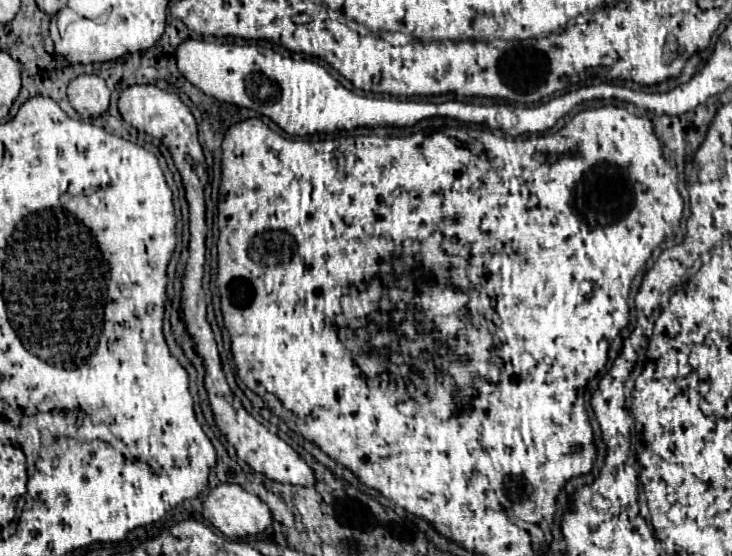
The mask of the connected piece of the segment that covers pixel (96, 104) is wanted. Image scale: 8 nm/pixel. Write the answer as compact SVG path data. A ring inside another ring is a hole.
M84 74L68 84L68 100L84 120L92 120L108 110L110 90L100 76Z

